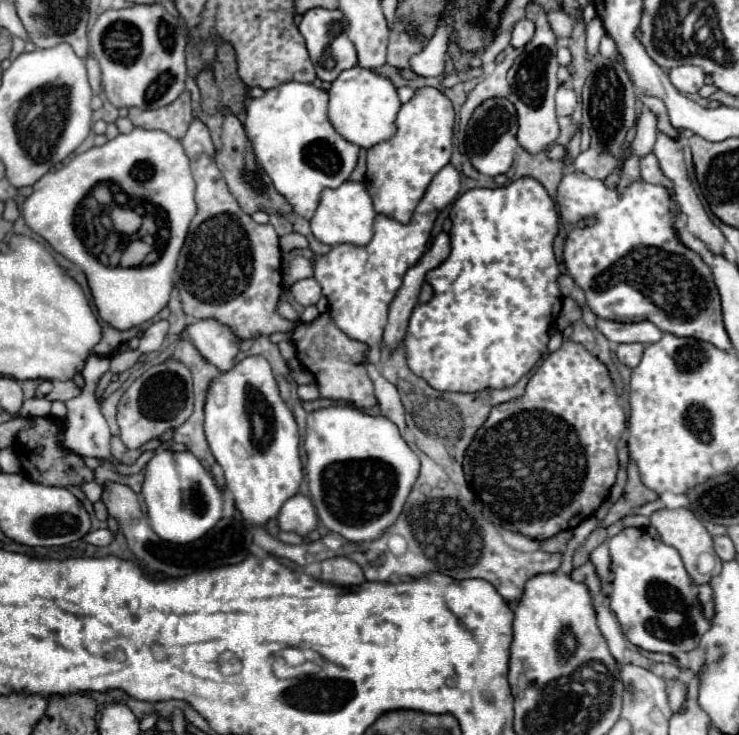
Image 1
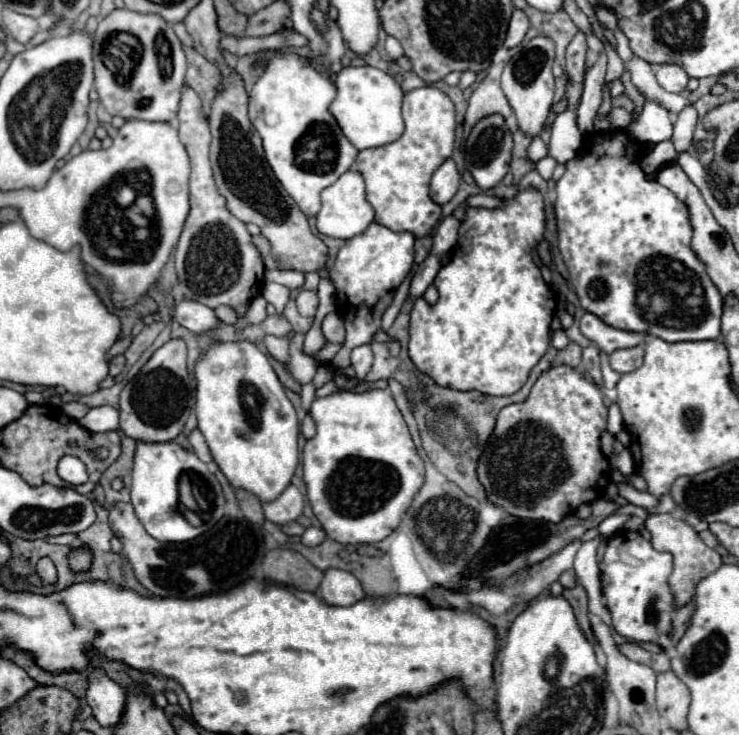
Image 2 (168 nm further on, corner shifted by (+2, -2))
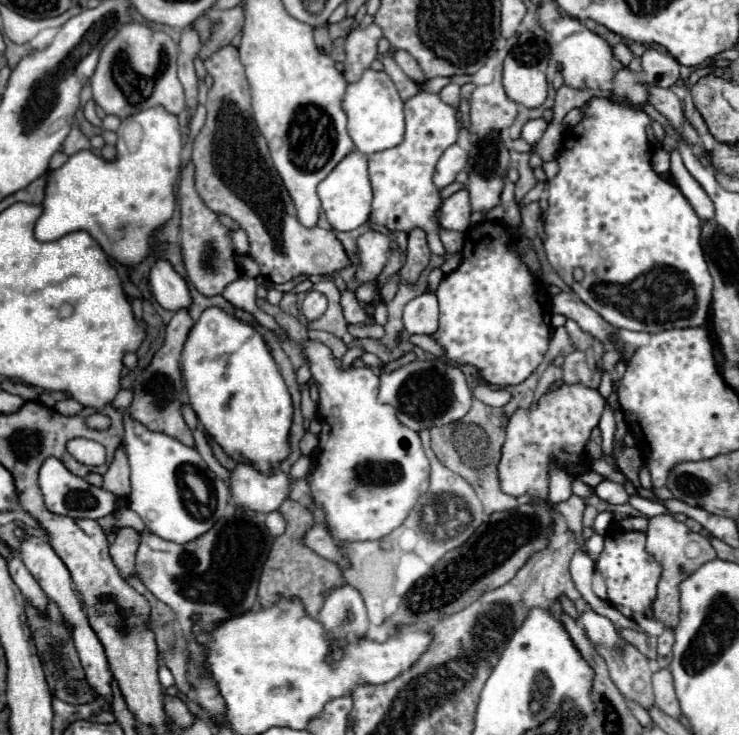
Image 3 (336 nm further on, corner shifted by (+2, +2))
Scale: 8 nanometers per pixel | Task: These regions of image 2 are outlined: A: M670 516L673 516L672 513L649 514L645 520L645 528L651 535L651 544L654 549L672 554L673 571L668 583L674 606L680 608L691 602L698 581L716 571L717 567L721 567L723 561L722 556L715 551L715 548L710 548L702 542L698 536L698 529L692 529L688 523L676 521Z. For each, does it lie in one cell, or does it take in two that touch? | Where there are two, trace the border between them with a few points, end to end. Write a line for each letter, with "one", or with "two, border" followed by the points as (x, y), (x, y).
A: one

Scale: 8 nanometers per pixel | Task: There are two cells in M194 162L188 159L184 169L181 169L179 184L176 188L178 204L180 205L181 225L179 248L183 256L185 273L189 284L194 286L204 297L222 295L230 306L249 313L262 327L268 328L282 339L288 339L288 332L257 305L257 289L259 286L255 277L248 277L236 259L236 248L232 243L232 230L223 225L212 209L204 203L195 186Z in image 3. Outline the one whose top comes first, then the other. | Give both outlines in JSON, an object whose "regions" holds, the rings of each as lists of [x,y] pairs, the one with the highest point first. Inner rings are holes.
{"regions":[[[[188,159],[184,169],[181,169],[176,188],[181,213],[178,246],[181,248],[189,284],[204,297],[214,297],[222,295],[226,286],[240,279],[244,272],[236,259],[237,252],[232,243],[232,230],[221,223],[217,213],[209,209],[200,197],[195,186],[195,171],[194,162]]],[[[245,273],[240,279],[226,286],[222,297],[230,306],[249,313],[262,327],[268,328],[282,339],[288,339],[288,332],[278,324],[275,317],[271,317],[257,305],[257,289],[259,283],[255,277],[248,277]]]]}

